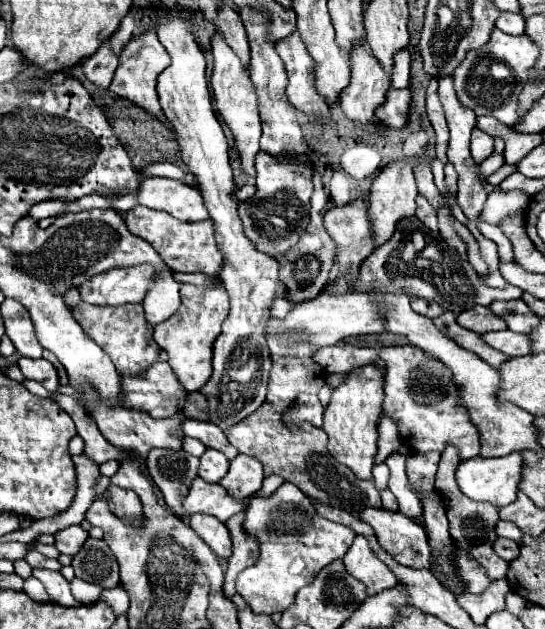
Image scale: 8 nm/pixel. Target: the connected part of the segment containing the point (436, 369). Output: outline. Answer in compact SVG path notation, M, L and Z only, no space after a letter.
M413 345L383 347L381 359L385 363L385 401L383 409L389 417L395 417L399 425L401 441L405 447L415 451L443 451L447 443L455 443L461 459L471 459L479 455L479 435L477 429L469 423L467 413L455 403L455 387L451 381L451 371L419 353Z

